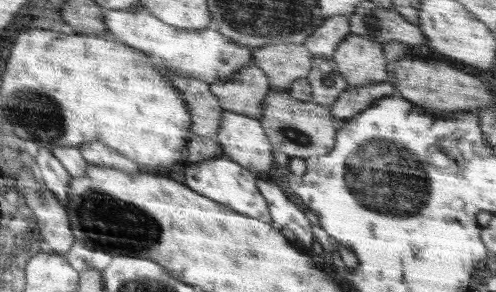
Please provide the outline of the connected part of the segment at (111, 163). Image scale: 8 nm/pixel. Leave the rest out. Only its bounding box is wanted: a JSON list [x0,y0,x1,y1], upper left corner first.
[78,142,139,174]

